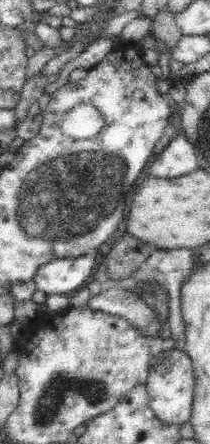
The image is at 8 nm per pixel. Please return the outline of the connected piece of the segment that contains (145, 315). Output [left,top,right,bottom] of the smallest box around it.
[85,285,159,336]

